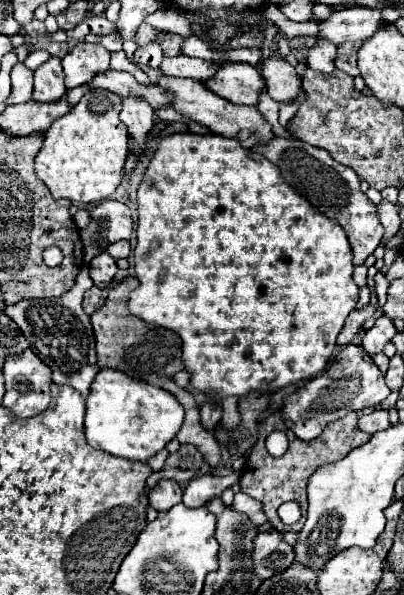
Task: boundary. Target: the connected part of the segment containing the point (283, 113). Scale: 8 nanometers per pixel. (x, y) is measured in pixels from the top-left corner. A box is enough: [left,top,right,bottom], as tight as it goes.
[279,90,306,127]

